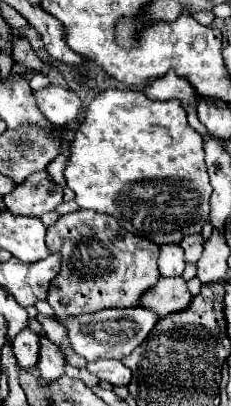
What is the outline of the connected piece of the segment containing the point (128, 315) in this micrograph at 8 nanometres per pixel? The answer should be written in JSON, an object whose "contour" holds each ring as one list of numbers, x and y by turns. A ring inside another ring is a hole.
{"contour":[[136,305,136,307,126,307,126,309,104,309,92,315,70,317,62,325,68,329,72,349,88,361,98,361,98,359,122,359,130,355,144,341,144,337,152,331,158,319,160,317,152,309]]}

